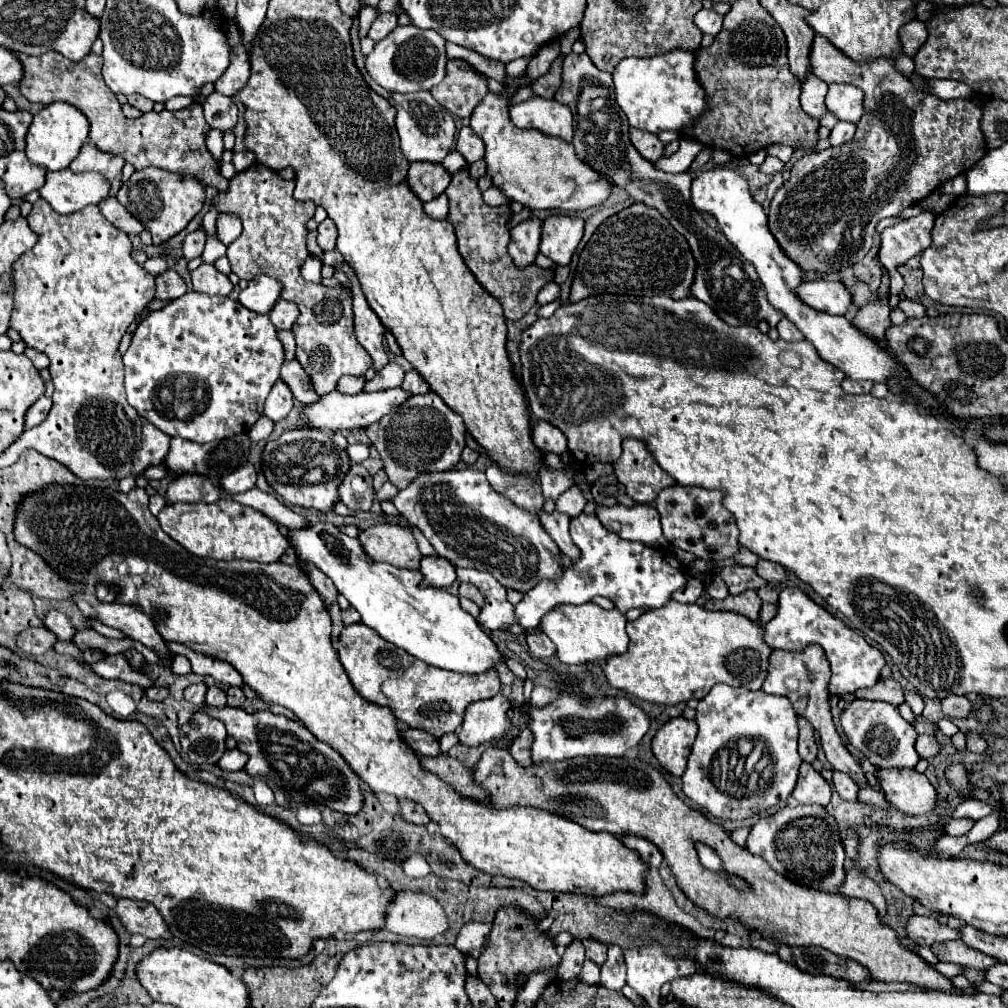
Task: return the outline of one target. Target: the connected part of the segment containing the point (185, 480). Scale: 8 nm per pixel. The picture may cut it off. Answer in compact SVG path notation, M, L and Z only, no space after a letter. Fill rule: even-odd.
M180 475L168 485L166 499L170 503L184 501L184 503L214 503L220 499L220 489L208 477L200 475Z

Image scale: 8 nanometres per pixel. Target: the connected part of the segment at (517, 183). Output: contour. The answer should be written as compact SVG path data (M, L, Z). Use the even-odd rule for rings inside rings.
M508 87L502 95L490 93L470 117L470 127L486 143L484 159L494 187L504 191L510 201L522 203L534 211L584 211L602 205L612 191L612 183L580 161L572 143L566 143L560 137L548 137L534 129L518 129L512 125L508 117L508 103L516 91L518 87Z

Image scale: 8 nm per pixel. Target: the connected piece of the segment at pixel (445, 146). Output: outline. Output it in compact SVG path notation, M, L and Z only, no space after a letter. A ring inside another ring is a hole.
M416 91L416 93L392 93L388 99L392 107L396 107L396 131L400 135L402 153L408 161L432 161L440 163L448 151L452 149L456 127L452 115L440 107L440 103L432 97L430 91Z

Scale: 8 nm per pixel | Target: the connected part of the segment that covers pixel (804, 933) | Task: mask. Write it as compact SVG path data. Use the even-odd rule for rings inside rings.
M488 747L482 753L482 759L478 761L478 765L474 769L474 779L476 779L476 783L480 783L484 789L490 791L488 805L492 805L492 807L506 809L506 807L520 805L520 807L546 809L554 815L560 815L568 821L574 821L574 823L586 827L590 831L608 831L620 839L624 835L636 835L636 837L648 839L664 855L668 867L672 869L672 873L676 877L676 883L684 891L684 895L692 903L706 909L710 915L714 915L718 919L726 919L726 917L736 919L752 933L760 933L764 939L780 941L790 947L796 947L796 945L824 947L840 957L854 959L860 965L868 967L874 981L886 981L886 983L906 981L906 983L920 985L924 989L940 989L940 991L954 989L954 985L950 983L948 977L938 973L924 959L920 959L916 953L912 953L908 947L904 947L894 929L880 923L876 909L868 901L844 897L838 893L812 891L810 887L800 887L800 885L792 883L790 879L784 879L784 875L776 875L776 871L772 871L772 867L768 867L768 863L764 863L764 859L760 859L758 855L750 855L750 851L746 847L738 847L722 825L706 819L700 811L690 809L680 797L676 797L676 793L672 797L672 787L668 785L668 781L662 777L660 771L656 771L646 761L630 759L630 757L592 757L592 759L576 757L576 759L566 759L560 763L536 763L534 767L522 767L520 763L514 761L514 757L508 753L508 749ZM696 843L704 843L720 855L722 871L708 871L700 863ZM728 875L738 875L740 879L744 879L748 883L748 891L736 891L736 887L732 887L728 883Z

